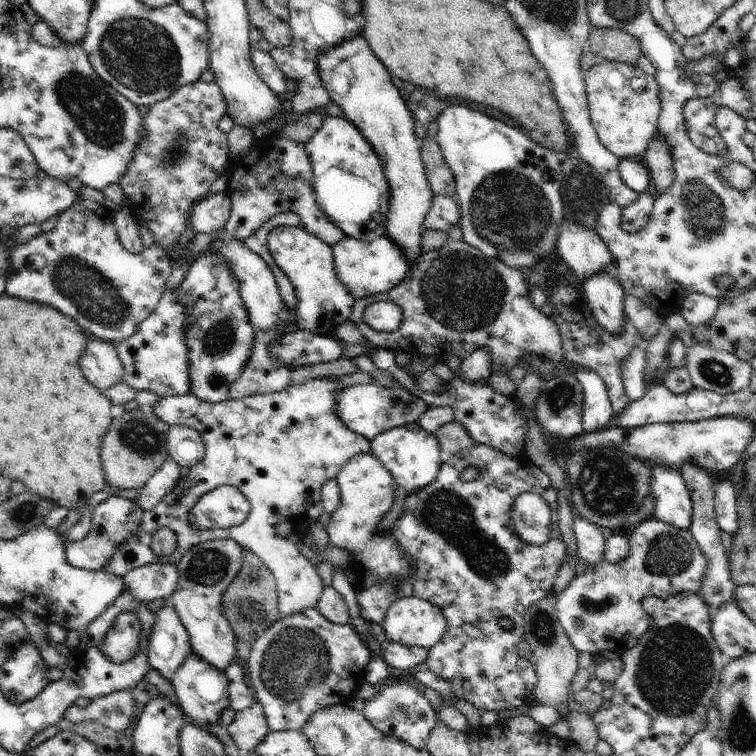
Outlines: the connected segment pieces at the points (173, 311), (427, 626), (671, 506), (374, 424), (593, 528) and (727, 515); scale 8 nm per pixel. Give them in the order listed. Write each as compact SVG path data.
M177 288L164 293L139 329L115 348L125 368L123 382L137 391L150 391L159 397L190 393L189 350L183 333L186 320L185 305L178 298Z
M410 595L392 603L381 625L388 642L429 649L446 634L447 620L438 606Z
M667 467L650 468L651 494L654 496L651 516L680 530L689 530L693 521L693 502L681 472Z
M371 382L367 385L357 384L346 387L339 395L337 402L337 414L344 424L365 436L371 441L378 434L396 427L416 423L418 418L426 412L428 406L422 399L416 397L402 385L393 387L377 387Z
M577 513L573 522L573 531L577 540L577 562L584 560L589 566L595 565L604 559L607 531Z
M722 479L719 483L714 482L714 510L716 522L721 530L735 535L738 530L737 492L730 479Z

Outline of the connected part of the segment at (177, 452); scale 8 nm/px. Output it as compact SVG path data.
M169 425L167 449L170 458L181 467L192 468L204 458L206 447L196 429L184 425Z

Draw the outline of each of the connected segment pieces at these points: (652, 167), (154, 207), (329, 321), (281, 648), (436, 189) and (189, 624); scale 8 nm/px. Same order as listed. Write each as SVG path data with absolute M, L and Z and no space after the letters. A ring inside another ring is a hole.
M656 134L649 142L648 148L644 152L644 163L647 163L650 171L651 190L655 192L656 196L664 194L664 191L674 182L675 170L671 149L660 134Z
M198 80L181 86L167 99L153 104L143 118L145 138L136 145L134 158L129 162L128 170L119 183L131 202L130 207L136 215L136 220L140 222L140 226L144 225L148 230L152 230L155 243L160 245L165 253L172 249L185 230L192 207L199 199L208 196L212 184L227 173L231 159L227 133L218 127L226 107L227 102L218 83Z
M278 225L267 236L267 245L278 268L288 277L296 293L297 326L317 335L336 332L344 320L349 320L355 298L336 276L333 247L323 243L302 227Z
M316 607L288 618L278 619L252 645L247 664L247 680L252 686L256 702L263 706L265 717L271 731L302 731L313 713L319 708L334 705L348 705L358 692L366 678L366 666L374 656L367 642L347 625L337 625L327 619Z
M435 139L421 140L421 157L432 192L435 195L456 198L454 175L446 164L441 148Z
M212 539L193 546L177 564L179 581L169 601L188 631L192 652L210 666L224 671L236 660L236 635L223 615L223 592L243 566L243 548L232 539Z

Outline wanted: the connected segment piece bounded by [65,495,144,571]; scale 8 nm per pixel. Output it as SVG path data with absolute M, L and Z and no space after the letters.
M110 495L94 508L94 520L86 538L74 541L66 547L67 561L76 568L87 571L106 571L106 565L112 560L117 547L136 534L142 522L144 511L136 501Z

